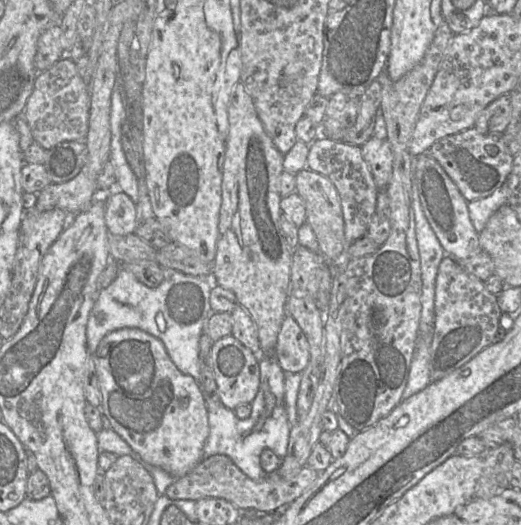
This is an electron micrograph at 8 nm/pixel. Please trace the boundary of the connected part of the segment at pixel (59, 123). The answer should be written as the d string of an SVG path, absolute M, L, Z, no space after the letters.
M64 56L49 69L38 72L23 116L34 142L45 150L49 150L64 141L85 142L89 124L89 109L88 85L78 74L75 61Z

